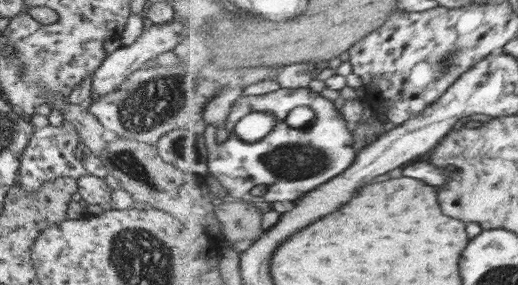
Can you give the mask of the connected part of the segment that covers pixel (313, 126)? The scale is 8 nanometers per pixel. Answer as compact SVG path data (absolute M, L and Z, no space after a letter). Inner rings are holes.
M309 88L300 89L279 89L275 93L267 95L255 95L255 97L241 97L237 99L236 105L231 108L231 115L228 116L222 126L203 125L200 129L206 137L206 146L208 147L208 168L209 168L209 187L211 192L225 192L233 198L241 199L242 202L291 202L295 203L299 197L303 198L319 185L331 181L338 175L343 174L353 165L358 156L355 151L356 136L353 135L352 123L344 119L341 111L337 111L333 100L326 99L320 93L313 93ZM299 106L307 106L315 111L315 120L308 124L305 129L295 129L287 125L286 120L289 112ZM254 111L268 111L277 117L277 126L275 129L261 141L248 142L243 141L236 136L234 129L237 123ZM257 185L267 186L266 194L261 197L251 195L253 187Z

